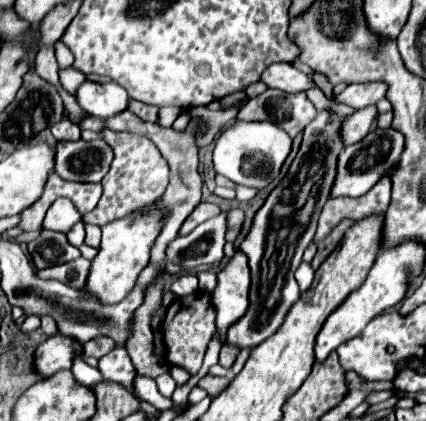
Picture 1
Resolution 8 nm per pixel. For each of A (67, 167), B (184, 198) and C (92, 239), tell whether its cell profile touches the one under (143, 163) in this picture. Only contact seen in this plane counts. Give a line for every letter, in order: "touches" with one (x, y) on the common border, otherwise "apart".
A: touches (113, 155)
B: touches (154, 145)
C: touches (93, 224)

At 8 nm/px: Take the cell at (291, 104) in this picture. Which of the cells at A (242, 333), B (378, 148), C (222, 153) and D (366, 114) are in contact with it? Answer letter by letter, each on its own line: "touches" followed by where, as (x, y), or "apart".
A: touches (310, 122)
B: apart
C: touches (268, 121)
D: apart

